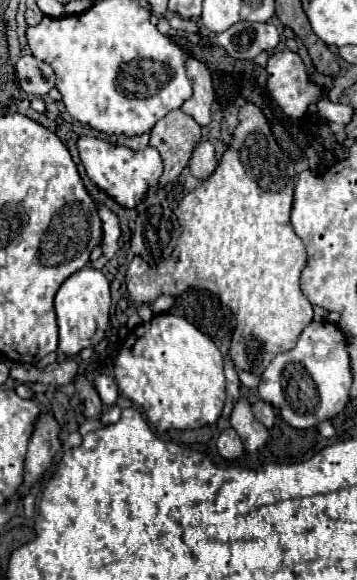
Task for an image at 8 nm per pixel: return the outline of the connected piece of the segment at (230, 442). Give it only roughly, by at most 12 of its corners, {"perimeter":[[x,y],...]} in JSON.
{"perimeter":[[231,427],[219,435],[217,451],[223,459],[245,453],[241,437]]}

